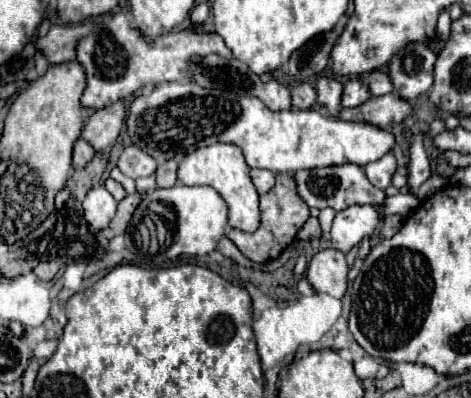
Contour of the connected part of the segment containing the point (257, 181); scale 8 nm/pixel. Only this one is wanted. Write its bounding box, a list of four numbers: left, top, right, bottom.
[250,170,274,194]

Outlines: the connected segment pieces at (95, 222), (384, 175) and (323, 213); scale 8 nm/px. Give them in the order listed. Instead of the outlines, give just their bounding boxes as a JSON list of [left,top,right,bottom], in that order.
[[82,186,116,230],[364,152,396,188],[320,208,334,236]]

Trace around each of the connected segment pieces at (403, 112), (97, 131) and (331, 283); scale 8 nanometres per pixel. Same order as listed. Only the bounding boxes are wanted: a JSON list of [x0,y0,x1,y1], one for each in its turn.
[[336,94,412,128],[82,100,126,152],[306,248,348,298]]

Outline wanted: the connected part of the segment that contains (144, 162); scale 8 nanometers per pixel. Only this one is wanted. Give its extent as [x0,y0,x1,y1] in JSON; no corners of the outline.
[118,146,156,178]

